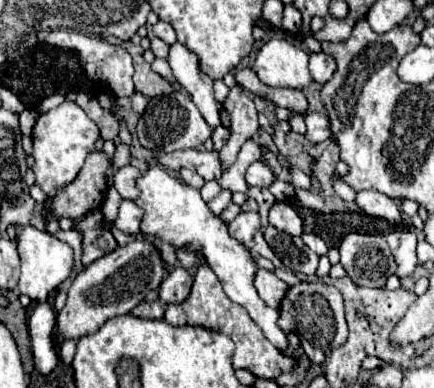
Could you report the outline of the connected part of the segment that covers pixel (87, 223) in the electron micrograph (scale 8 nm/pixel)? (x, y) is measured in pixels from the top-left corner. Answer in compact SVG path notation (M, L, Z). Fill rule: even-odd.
M97 209L97 211L91 211L87 213L79 223L77 227L83 231L83 265L91 265L93 261L105 257L107 253L111 253L113 249L117 249L117 241L113 239L111 231L105 231L99 227L103 219L103 213Z

